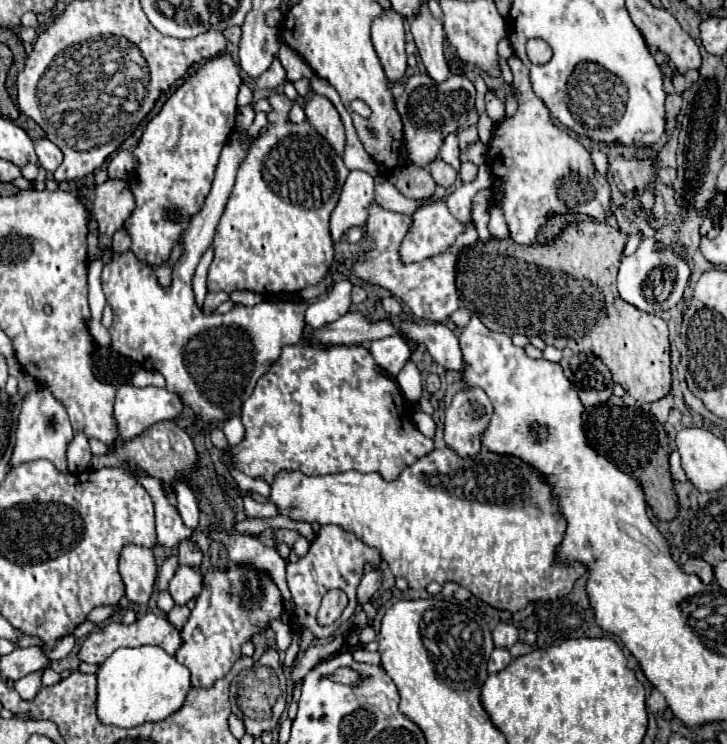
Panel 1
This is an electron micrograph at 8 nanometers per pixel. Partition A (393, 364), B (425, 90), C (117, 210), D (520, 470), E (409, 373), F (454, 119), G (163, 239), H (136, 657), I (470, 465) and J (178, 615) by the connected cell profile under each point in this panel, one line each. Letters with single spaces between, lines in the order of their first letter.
A
B F
C
D I
E
G
H
J

